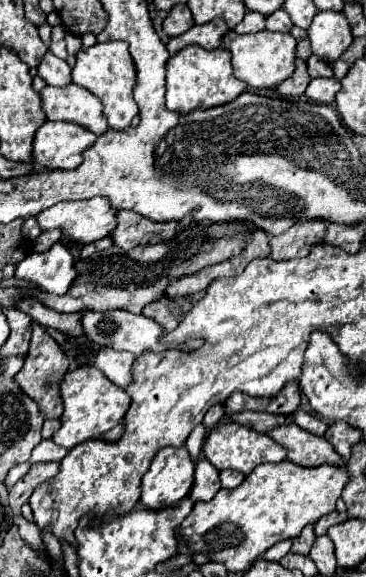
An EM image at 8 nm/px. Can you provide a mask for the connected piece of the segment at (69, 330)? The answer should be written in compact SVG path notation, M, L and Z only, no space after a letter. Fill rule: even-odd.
M23 299L17 303L17 309L21 309L23 313L29 313L33 317L33 321L37 321L39 325L51 327L63 335L69 335L69 337L83 335L79 313L49 311L49 307L45 307L43 303L37 303L37 299Z

